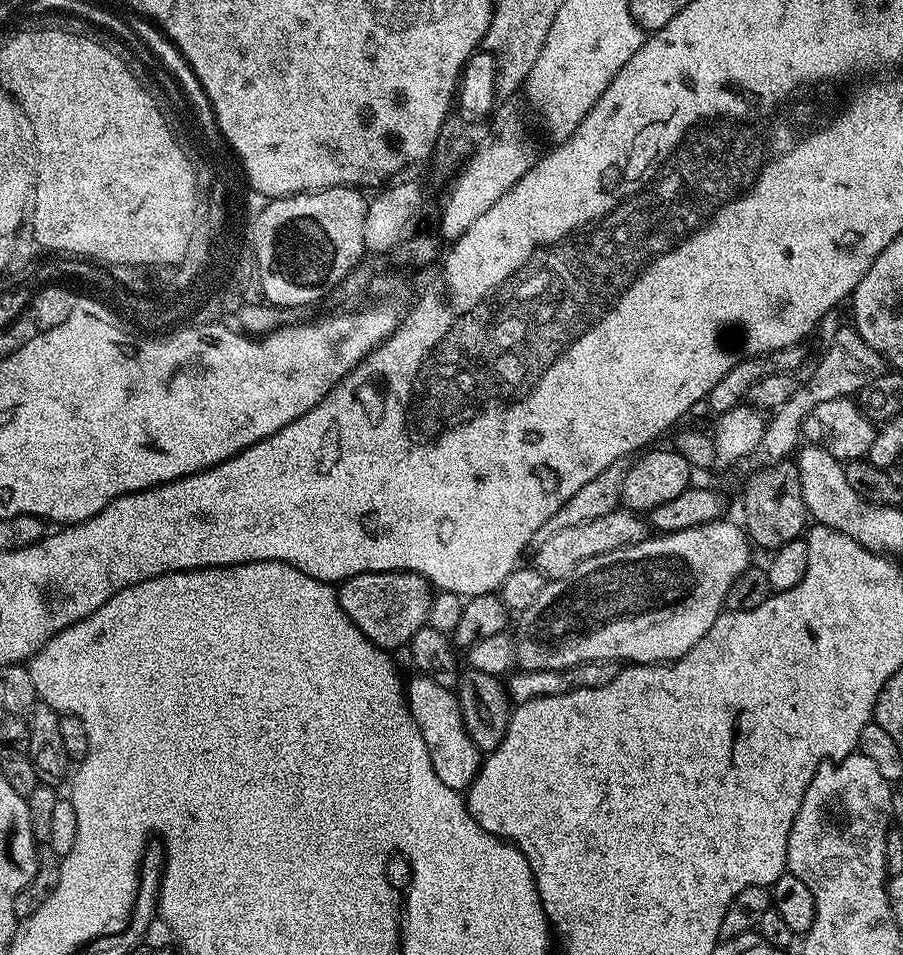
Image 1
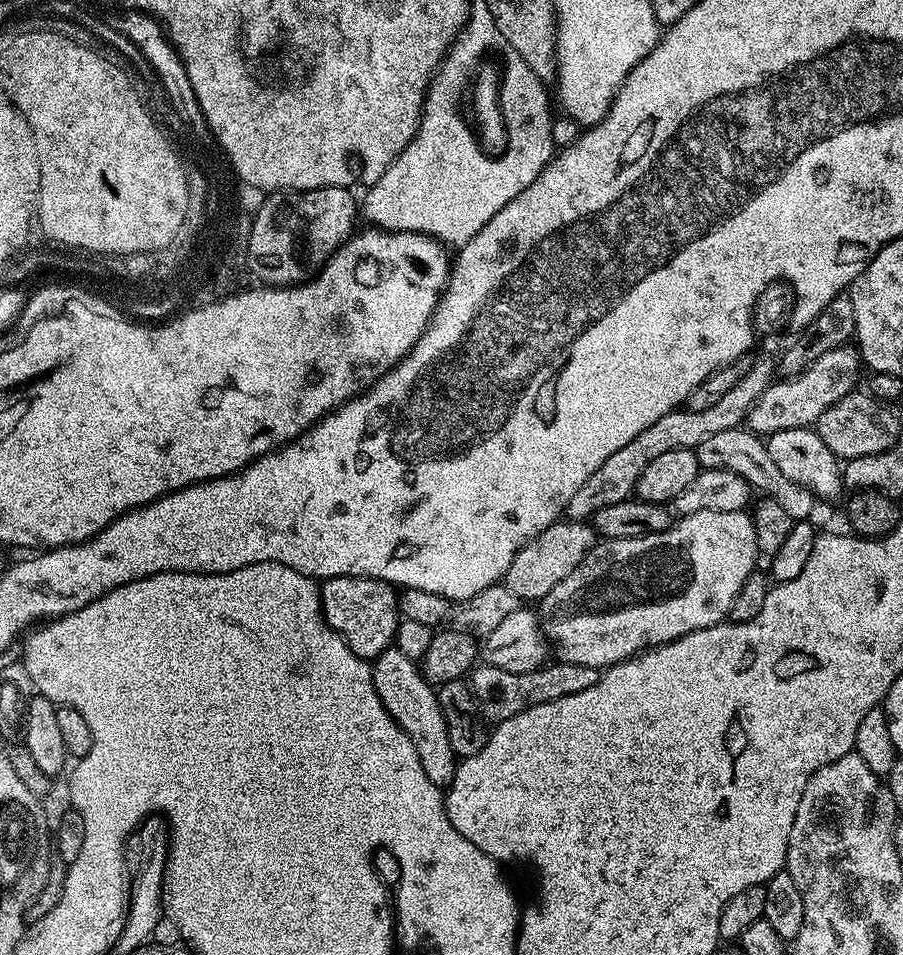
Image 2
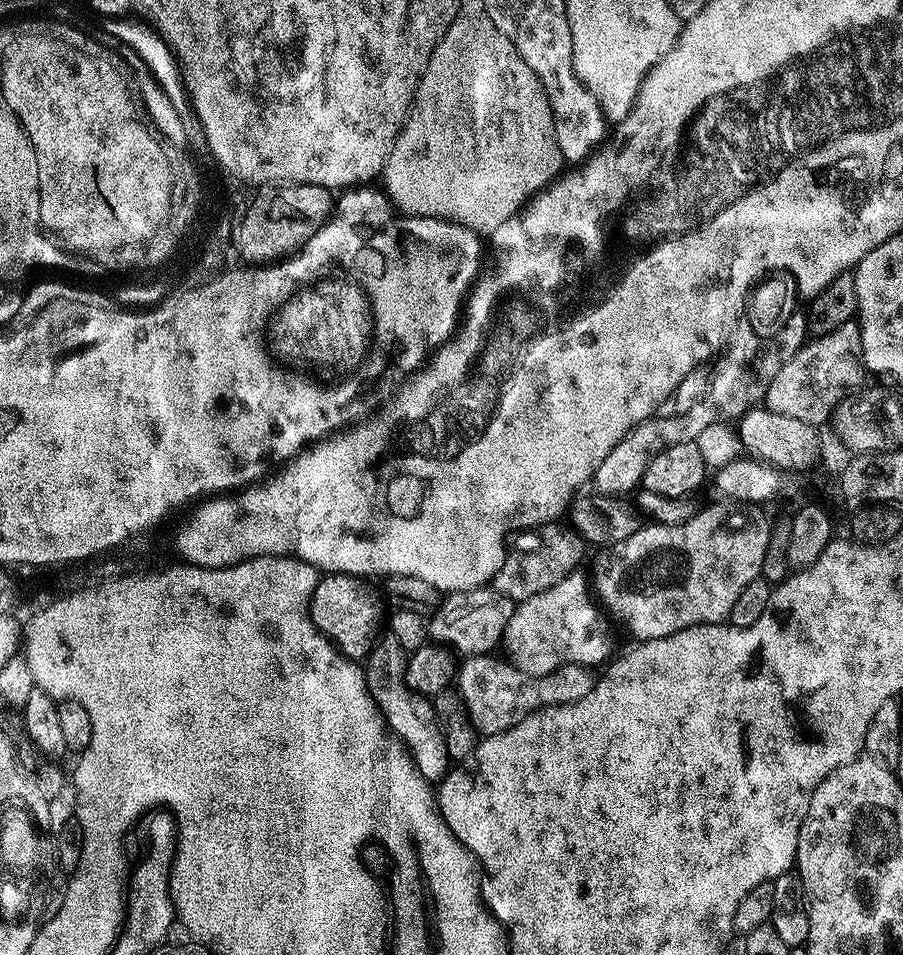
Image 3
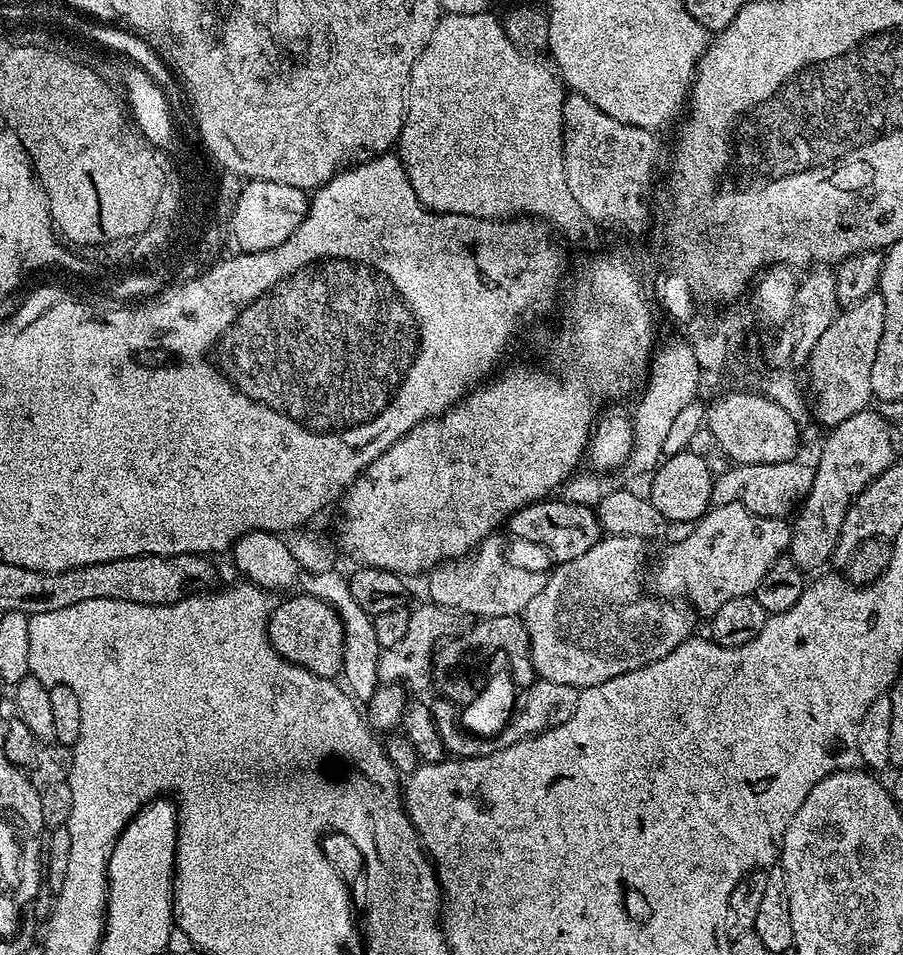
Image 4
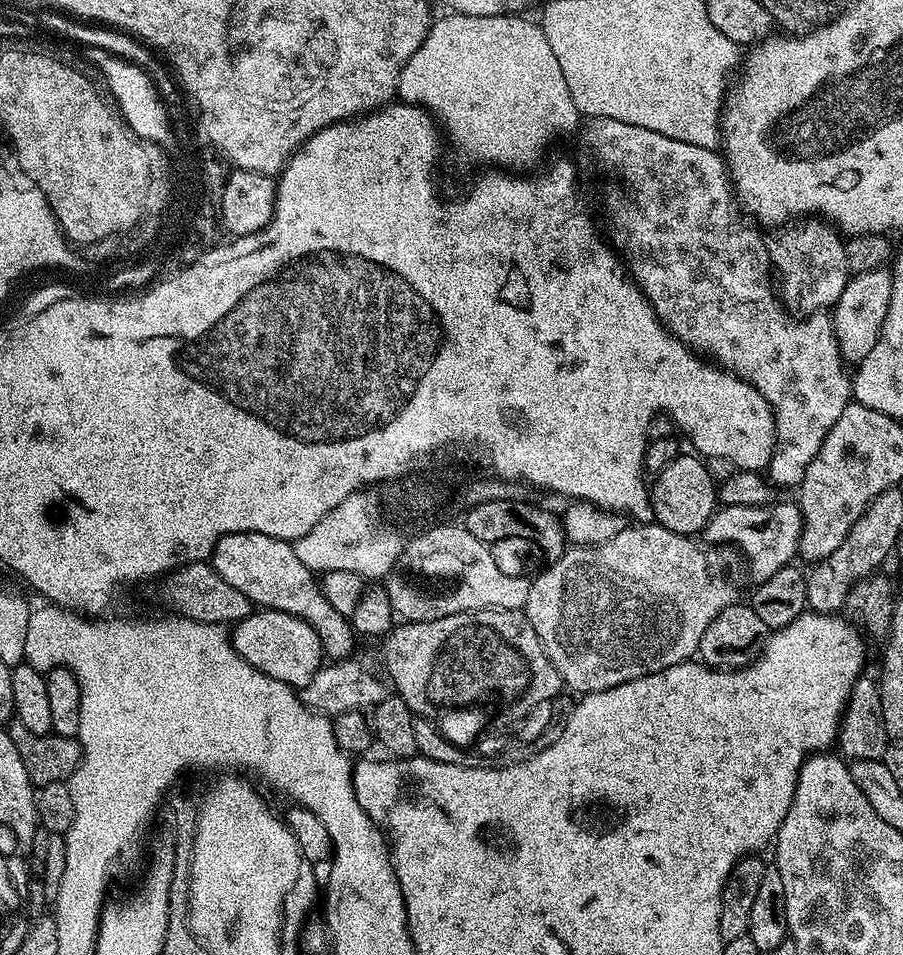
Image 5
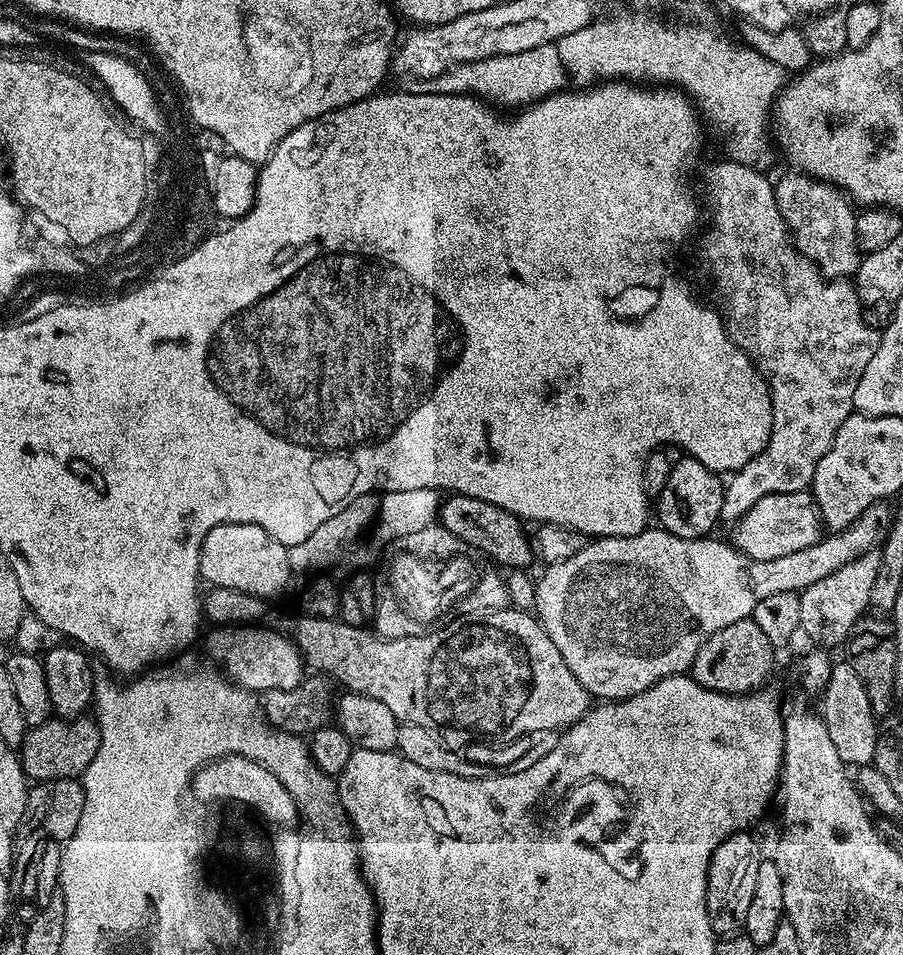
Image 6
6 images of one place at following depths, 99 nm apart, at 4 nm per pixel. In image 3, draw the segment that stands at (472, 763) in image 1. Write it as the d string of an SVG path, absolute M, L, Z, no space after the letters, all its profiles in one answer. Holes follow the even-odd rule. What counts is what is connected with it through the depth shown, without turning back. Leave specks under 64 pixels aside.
M385 642L381 648L373 647L369 651L366 663L368 663L368 666L366 664L368 695L371 696L373 704L376 705L384 724L390 729L391 735L402 741L403 747L408 756L411 757L415 768L419 770L425 780L429 782L443 780L444 773L450 767L448 750L441 731L433 721L432 725L420 713L418 702L420 700L409 691L404 683L405 653L391 643Z

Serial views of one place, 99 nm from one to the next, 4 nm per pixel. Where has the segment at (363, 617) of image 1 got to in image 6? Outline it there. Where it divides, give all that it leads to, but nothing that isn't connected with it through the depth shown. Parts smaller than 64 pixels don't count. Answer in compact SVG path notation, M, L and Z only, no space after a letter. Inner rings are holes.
M216 626L208 636L207 659L233 684L253 694L294 690L306 676L304 658L285 633L267 626Z

